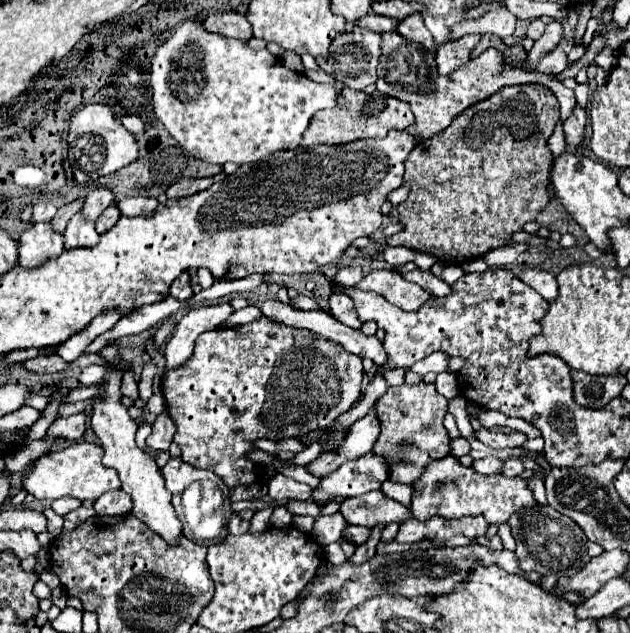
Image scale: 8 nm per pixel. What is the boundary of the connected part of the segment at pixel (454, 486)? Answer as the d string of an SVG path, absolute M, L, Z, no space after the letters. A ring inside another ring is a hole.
M447 456L443 468L425 468L419 480L413 484L413 518L427 520L429 516L443 516L443 518L461 518L483 514L489 524L505 524L509 516L521 508L537 506L531 490L527 488L527 480L521 478L507 478L503 474L483 476L477 474L473 468L465 468L457 458Z

